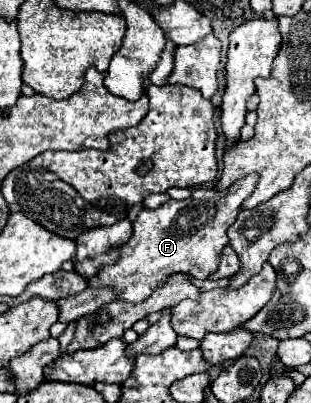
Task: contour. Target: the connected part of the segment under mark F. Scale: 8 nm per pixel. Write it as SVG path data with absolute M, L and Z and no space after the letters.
M247 175L247 177L239 179L239 181L235 181L229 187L227 197L219 197L219 193L213 187L197 187L189 199L169 201L169 203L157 207L157 209L143 209L137 215L135 223L133 223L131 239L127 243L123 243L121 247L117 247L119 259L113 265L101 267L97 275L87 279L87 285L93 287L93 289L113 289L115 291L115 299L119 299L123 303L139 305L151 295L151 291L155 289L157 281L163 275L187 273L187 275L191 275L195 279L207 279L209 275L215 273L215 267L219 267L221 251L229 243L227 229L229 229L231 223L235 223L241 203L253 193L255 181L257 181L257 175Z

